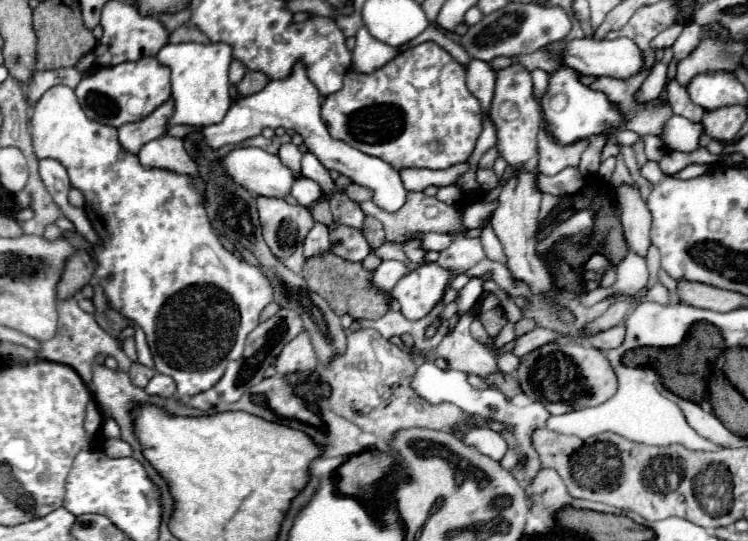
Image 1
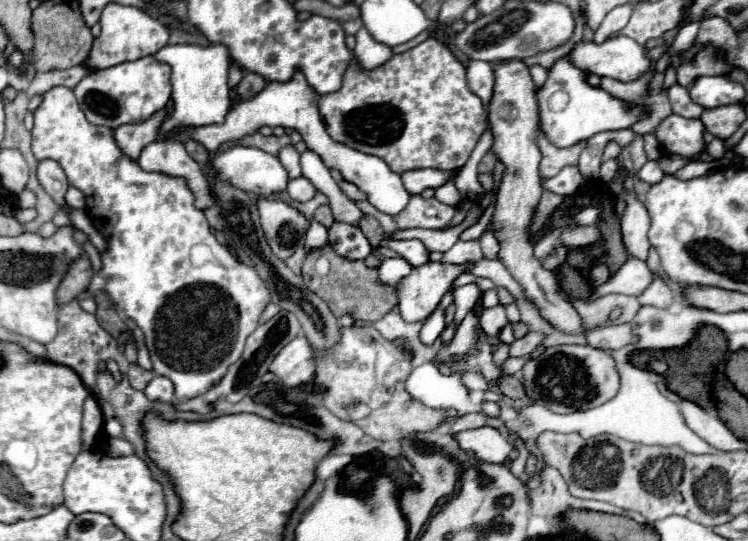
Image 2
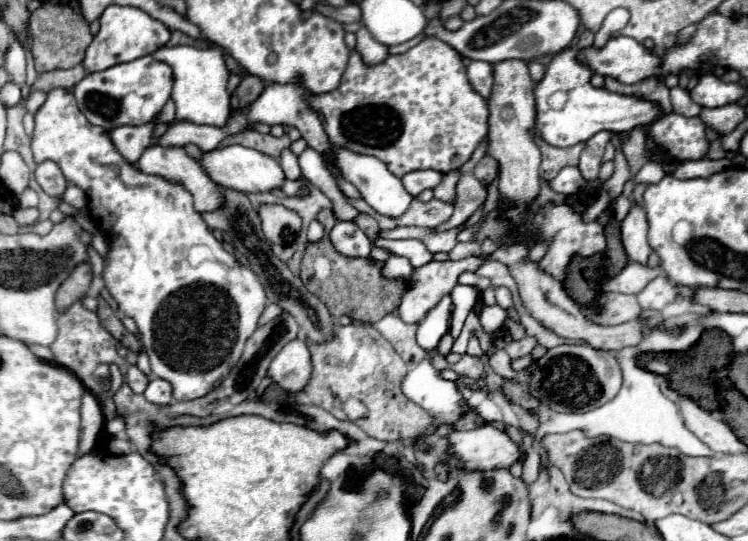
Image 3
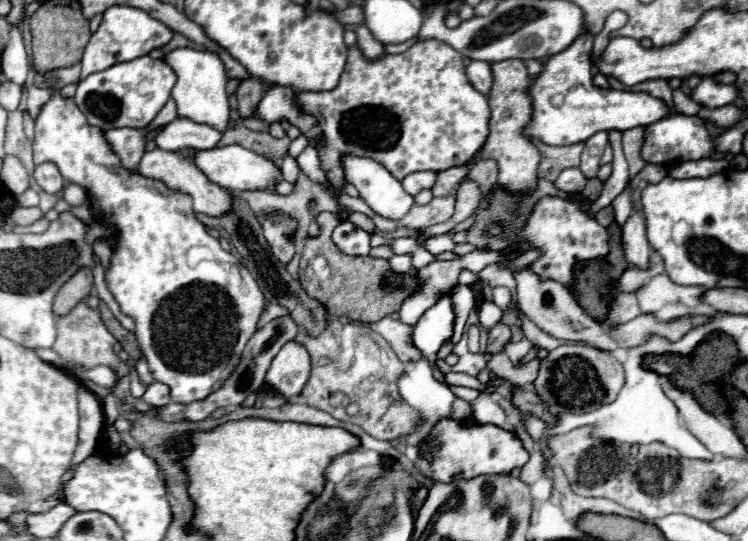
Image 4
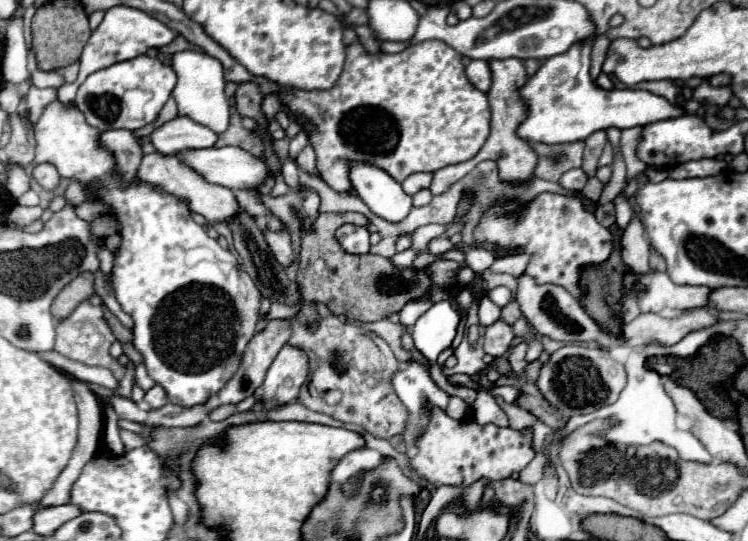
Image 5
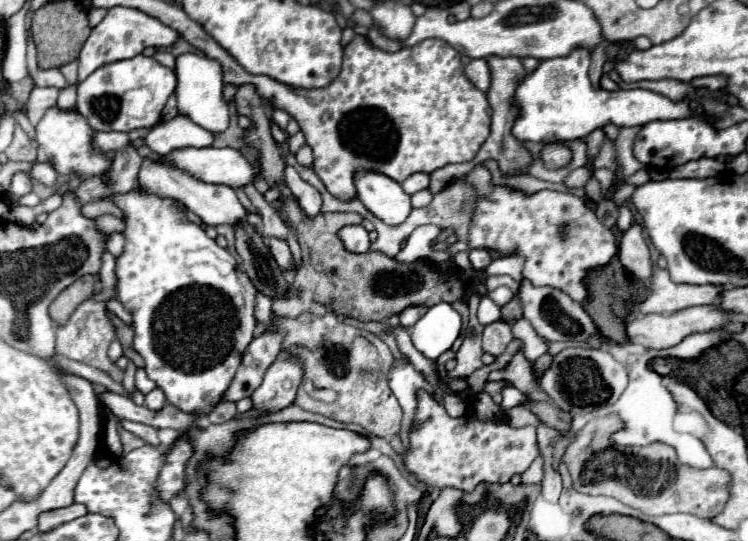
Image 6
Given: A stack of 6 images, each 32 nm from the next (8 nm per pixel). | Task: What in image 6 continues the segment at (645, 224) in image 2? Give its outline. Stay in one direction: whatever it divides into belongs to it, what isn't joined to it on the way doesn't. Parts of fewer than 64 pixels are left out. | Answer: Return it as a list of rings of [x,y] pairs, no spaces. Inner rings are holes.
[[[632,224],[628,232],[620,238],[620,252],[618,252],[620,264],[640,280],[652,278],[652,262],[650,262],[650,250],[642,236],[642,228],[638,224]]]

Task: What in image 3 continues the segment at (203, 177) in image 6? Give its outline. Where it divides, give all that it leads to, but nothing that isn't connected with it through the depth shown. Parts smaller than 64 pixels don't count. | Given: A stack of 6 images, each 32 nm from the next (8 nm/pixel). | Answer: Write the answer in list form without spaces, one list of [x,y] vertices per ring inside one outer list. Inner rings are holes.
[[[226,146],[226,148],[216,148],[212,152],[204,152],[198,164],[218,186],[232,188],[238,192],[268,192],[280,188],[284,182],[284,172],[274,158],[244,146]]]

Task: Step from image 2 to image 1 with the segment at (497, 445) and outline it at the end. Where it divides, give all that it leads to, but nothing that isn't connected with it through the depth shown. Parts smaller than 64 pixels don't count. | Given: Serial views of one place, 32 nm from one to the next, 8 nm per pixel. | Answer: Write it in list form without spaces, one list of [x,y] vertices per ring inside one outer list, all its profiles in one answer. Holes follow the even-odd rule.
[[[474,428],[464,432],[462,442],[466,446],[474,446],[480,454],[500,462],[504,458],[504,454],[508,452],[508,444],[506,440],[500,436],[500,432],[494,432],[490,428]]]

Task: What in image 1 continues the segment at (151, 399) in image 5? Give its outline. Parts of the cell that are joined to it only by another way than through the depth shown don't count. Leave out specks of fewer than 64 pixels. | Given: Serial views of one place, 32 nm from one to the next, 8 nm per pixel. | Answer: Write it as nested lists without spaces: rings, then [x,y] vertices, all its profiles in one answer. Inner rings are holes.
[[[156,374],[148,386],[146,386],[148,396],[162,396],[162,398],[172,398],[176,394],[176,384],[170,376],[164,374]]]

